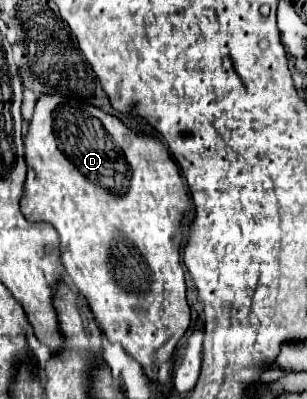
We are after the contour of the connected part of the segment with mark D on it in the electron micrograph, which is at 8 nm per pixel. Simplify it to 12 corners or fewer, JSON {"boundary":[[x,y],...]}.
{"boundary":[[40,96],[20,202],[158,382],[190,328],[158,138]]}

